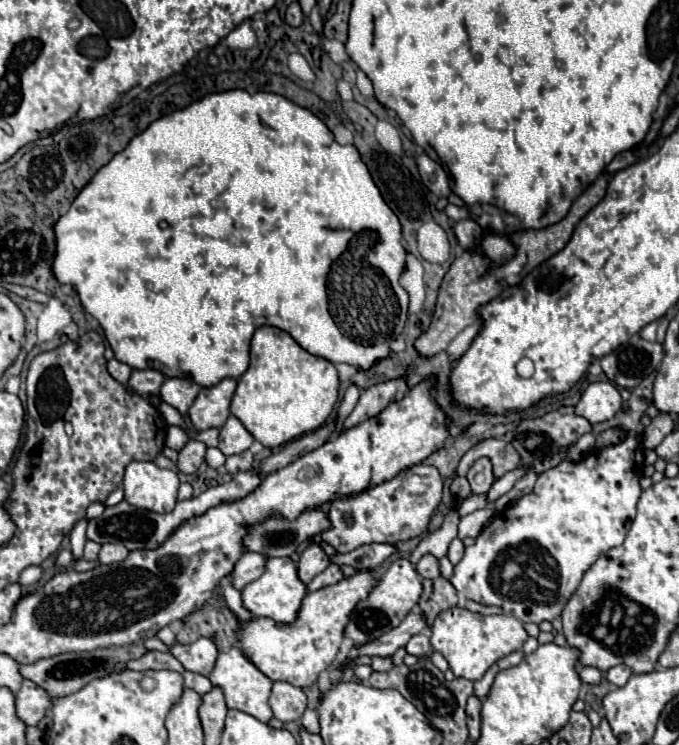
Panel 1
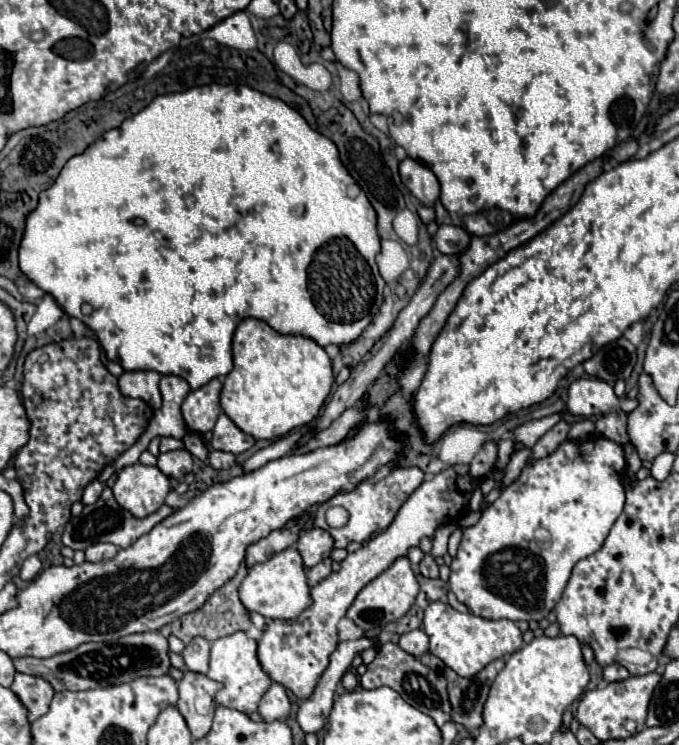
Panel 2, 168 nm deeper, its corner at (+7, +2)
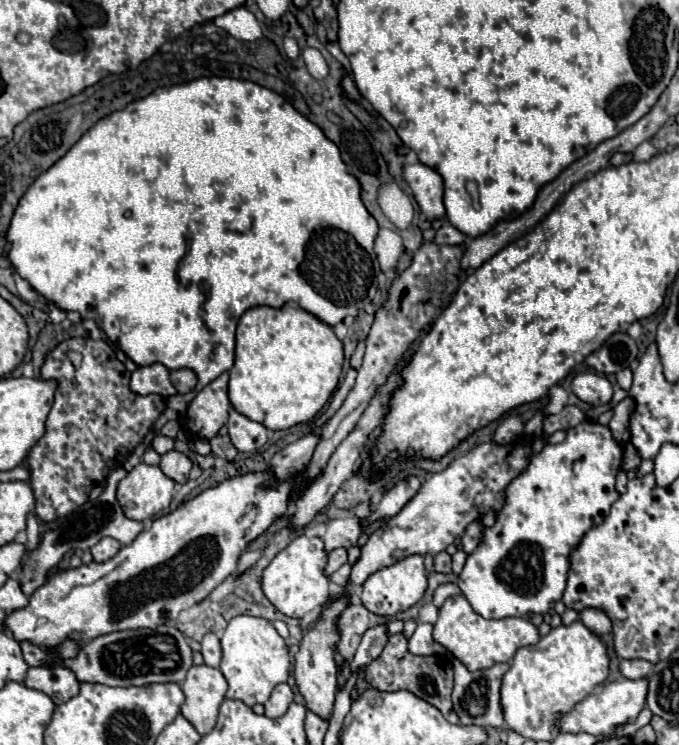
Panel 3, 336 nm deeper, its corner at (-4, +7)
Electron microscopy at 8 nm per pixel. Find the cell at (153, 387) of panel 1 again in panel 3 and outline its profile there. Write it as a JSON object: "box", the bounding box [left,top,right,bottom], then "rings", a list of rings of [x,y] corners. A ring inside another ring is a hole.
{"box":[130,364,176,396],"rings":[[[150,364],[140,366],[132,372],[130,388],[136,394],[160,394],[160,396],[174,396],[176,388],[170,382],[170,370],[164,364]]]}

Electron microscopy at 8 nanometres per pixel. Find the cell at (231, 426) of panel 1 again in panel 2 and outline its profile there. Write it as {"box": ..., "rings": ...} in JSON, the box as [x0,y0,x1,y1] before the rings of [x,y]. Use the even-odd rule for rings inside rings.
{"box":[211,413,255,455],"rings":[[[225,413],[219,415],[217,425],[213,429],[213,439],[211,439],[213,449],[229,451],[233,455],[239,455],[239,453],[247,451],[253,443],[255,443],[255,439],[251,435],[243,433]]]}

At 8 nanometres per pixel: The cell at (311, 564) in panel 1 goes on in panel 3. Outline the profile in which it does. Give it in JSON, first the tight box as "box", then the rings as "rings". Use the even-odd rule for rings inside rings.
{"box":[322,514,362,552],"rings":[[[350,514],[346,518],[336,518],[328,520],[326,534],[322,536],[326,544],[326,552],[334,548],[350,548],[358,542],[358,536],[362,534],[362,522],[358,516]]]}

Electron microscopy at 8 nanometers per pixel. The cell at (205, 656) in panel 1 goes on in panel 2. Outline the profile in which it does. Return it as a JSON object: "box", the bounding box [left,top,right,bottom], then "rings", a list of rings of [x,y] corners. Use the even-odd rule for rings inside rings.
{"box":[183,637,209,673],"rings":[[[195,637],[185,649],[183,649],[183,661],[189,671],[195,673],[207,673],[209,669],[209,643],[203,637]]]}

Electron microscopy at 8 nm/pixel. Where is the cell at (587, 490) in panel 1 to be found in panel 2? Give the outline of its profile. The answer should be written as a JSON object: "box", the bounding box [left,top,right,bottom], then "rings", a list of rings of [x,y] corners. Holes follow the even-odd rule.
{"box":[449,437,627,621],"rings":[[[595,437],[595,439],[589,439],[589,441],[565,441],[559,445],[557,451],[553,451],[549,457],[541,459],[541,461],[533,461],[529,465],[525,465],[525,469],[521,471],[519,479],[513,481],[507,489],[501,491],[499,499],[481,513],[481,519],[473,525],[473,527],[467,527],[463,529],[463,539],[461,539],[461,545],[459,545],[459,551],[451,563],[451,577],[449,577],[449,589],[455,593],[455,597],[465,603],[471,613],[479,615],[479,617],[489,617],[489,619],[511,619],[511,621],[541,621],[545,619],[551,609],[557,605],[557,601],[561,599],[563,591],[565,591],[565,585],[571,577],[571,571],[575,567],[577,561],[597,553],[613,523],[617,521],[617,517],[623,513],[623,507],[625,507],[625,487],[621,483],[621,475],[627,471],[627,463],[625,463],[625,453],[623,453],[623,447],[615,441],[609,441],[605,437]]]}

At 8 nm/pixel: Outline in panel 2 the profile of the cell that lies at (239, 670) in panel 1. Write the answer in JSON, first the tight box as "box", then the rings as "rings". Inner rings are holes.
{"box":[207,631,271,715],"rings":[[[237,631],[229,637],[221,637],[211,645],[211,661],[209,661],[207,677],[213,681],[219,681],[223,685],[215,695],[215,701],[219,705],[237,709],[247,715],[257,711],[257,705],[259,705],[263,693],[271,685],[269,675],[261,669],[261,665],[257,661],[257,643],[253,639],[249,639],[243,631]]]}

